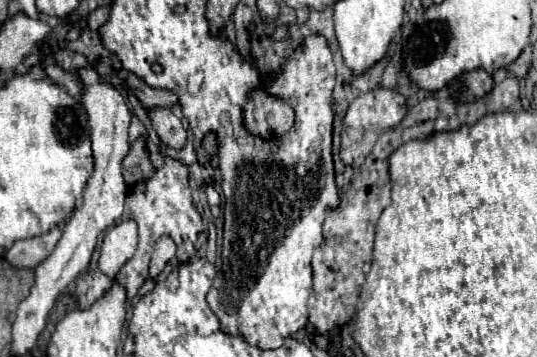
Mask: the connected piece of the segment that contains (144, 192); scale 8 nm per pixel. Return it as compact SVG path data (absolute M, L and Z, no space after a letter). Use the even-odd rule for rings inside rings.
M164 157L164 165L150 179L136 183L126 197L126 209L124 209L122 219L134 219L138 223L138 249L136 249L134 257L122 265L122 269L116 275L116 281L122 281L130 299L136 297L140 285L148 277L148 263L150 263L150 257L152 257L152 251L154 251L158 237L170 235L175 242L177 246L176 255L170 261L173 266L188 261L196 253L194 243L196 243L198 235L202 233L204 223L202 223L200 213L196 211L196 207L192 203L192 191L188 185L188 175L190 175L188 165L184 165L178 159ZM179 239L188 240L179 242Z

